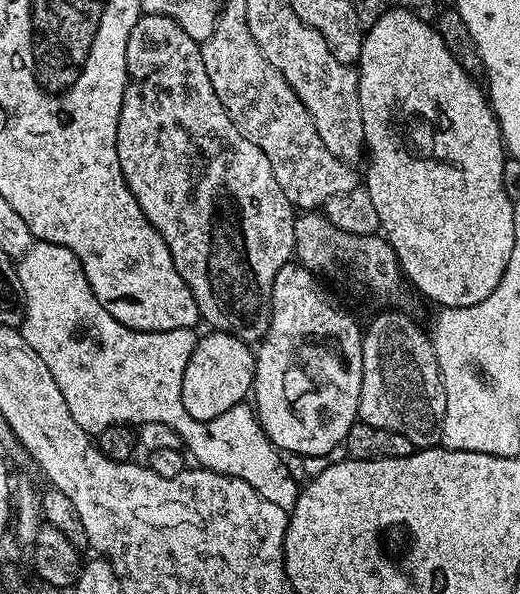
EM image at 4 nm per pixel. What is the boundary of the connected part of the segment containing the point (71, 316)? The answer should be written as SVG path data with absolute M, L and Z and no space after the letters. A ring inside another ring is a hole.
M34 241L26 254L17 258L16 268L22 293L26 297L26 320L20 326L22 338L32 351L36 351L36 355L40 355L40 359L44 359L44 367L52 371L52 379L56 379L56 387L60 387L60 395L64 395L64 403L68 403L72 419L76 419L76 423L80 423L86 433L97 435L113 425L137 427L144 423L164 423L180 434L188 453L190 448L189 456L194 456L201 468L248 483L252 491L268 499L268 503L276 503L276 507L287 511L294 508L300 492L300 481L290 477L289 467L282 462L283 454L262 430L253 404L243 403L232 407L211 421L197 421L188 415L188 411L184 411L184 367L188 367L188 359L199 339L194 329L145 333L124 327L124 323L112 319L112 315L104 311L84 275L80 259L76 259L68 247Z

